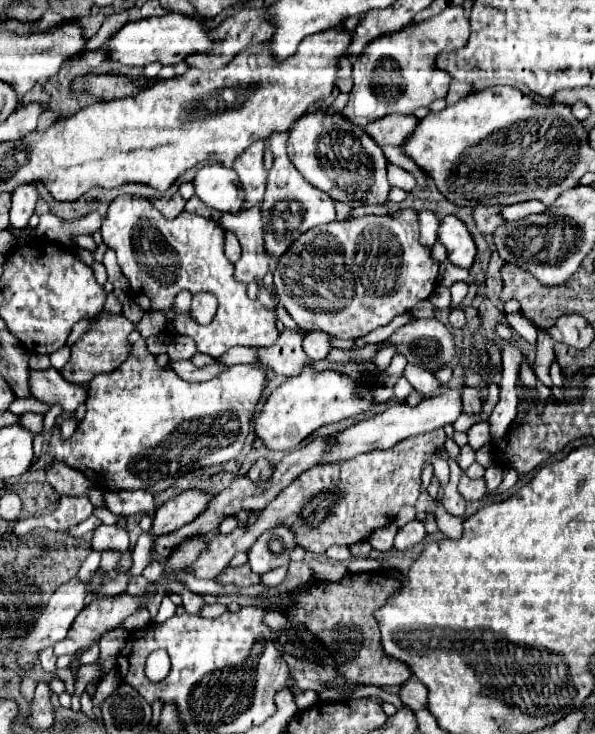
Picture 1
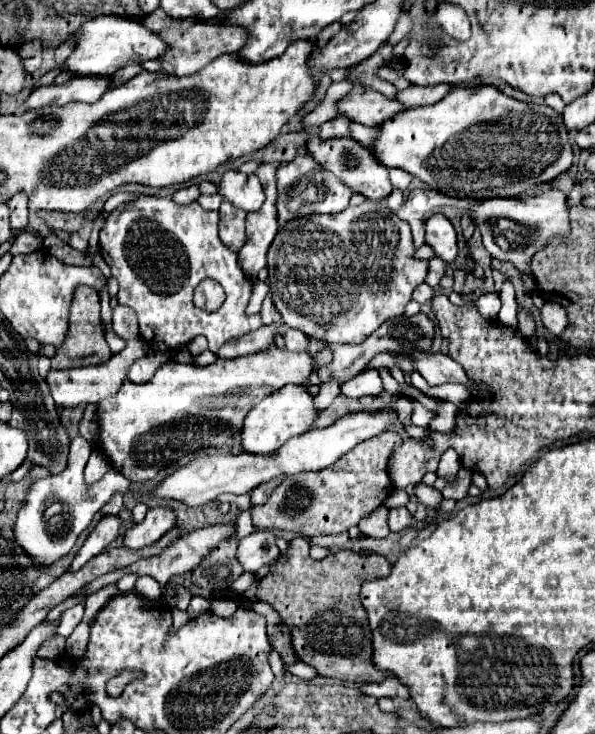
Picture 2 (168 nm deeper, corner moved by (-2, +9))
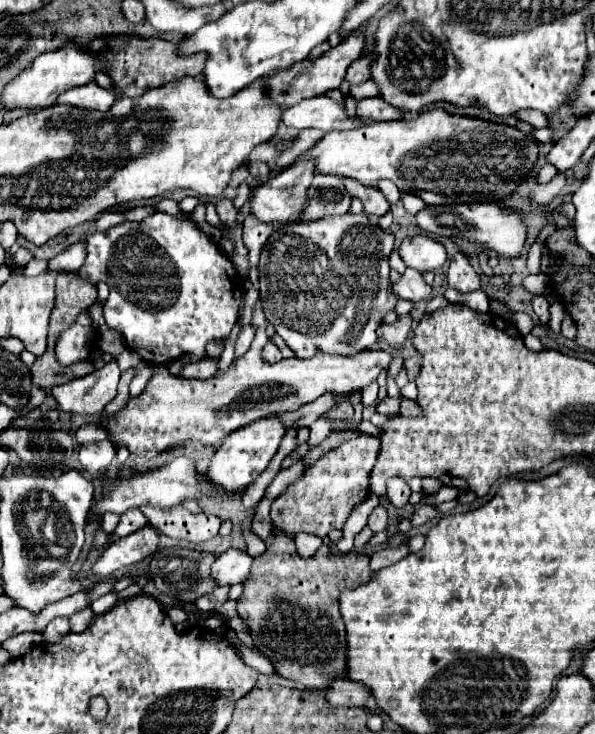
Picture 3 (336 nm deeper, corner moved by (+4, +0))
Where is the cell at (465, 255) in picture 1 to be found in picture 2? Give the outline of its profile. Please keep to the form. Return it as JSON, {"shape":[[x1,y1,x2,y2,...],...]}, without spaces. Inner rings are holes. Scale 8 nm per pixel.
{"shape":[[433,214,427,220,425,244,433,246,437,256,443,258,445,262,453,262,457,258,457,252,459,252,457,232,455,232,453,224,449,222,449,218,445,218,443,214]]}

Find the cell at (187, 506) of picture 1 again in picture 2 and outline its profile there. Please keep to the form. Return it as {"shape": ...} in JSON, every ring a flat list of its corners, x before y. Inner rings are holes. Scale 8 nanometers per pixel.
{"shape":[[155,506,147,512,145,520,141,524,135,524,125,534,125,546,131,550,149,546,157,542,165,532,169,532,175,526,175,512,171,508]]}

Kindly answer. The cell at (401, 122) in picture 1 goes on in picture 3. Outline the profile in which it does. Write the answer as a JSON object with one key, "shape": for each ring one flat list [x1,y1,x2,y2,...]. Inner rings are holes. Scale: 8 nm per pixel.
{"shape":[[323,95,323,99,305,99,283,111,281,121,287,127,307,129,317,127,323,131,345,131,361,127,361,119,347,117,345,107]]}

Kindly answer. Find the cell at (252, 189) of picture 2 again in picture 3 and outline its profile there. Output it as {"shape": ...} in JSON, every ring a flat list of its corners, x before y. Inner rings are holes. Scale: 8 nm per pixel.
{"shape":[[303,155,297,159,297,163,293,167,285,169,281,175,267,181,263,187,259,187,255,191,255,197,251,203,253,215,265,223,295,223,295,221,299,221,299,215,303,213,303,209,309,203,307,191,311,187,311,181,313,181,313,161,309,161]]}

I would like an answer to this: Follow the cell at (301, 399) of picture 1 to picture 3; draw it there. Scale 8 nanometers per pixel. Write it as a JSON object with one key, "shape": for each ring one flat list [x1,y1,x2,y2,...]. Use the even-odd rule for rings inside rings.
{"shape":[[277,417,271,419,259,419,255,423,249,423,247,427,241,427,227,435,227,439,219,445,215,455,211,457,209,469,205,473,205,479,219,487,223,493,243,493,247,485,251,485,269,465,275,451,279,449,279,443,285,435,285,427,279,423]]}

